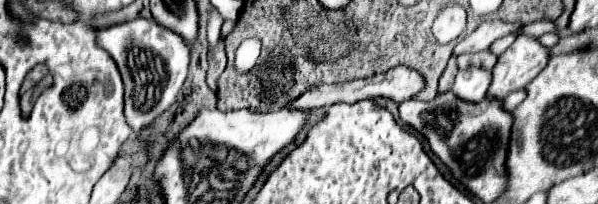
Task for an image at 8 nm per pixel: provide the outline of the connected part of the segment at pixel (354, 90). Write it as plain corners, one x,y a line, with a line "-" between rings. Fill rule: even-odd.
396,66
384,74
372,76
372,78
360,78
360,80
350,80
350,82
342,82
342,84
324,84
318,88
310,88
306,94
302,94
302,98
298,98
298,102
294,102
294,108
302,108
302,110
314,110
314,108
328,108
336,102
358,102
358,100
372,100
372,98
390,98
394,102
404,102
410,100
420,88
424,86
422,76
406,66

